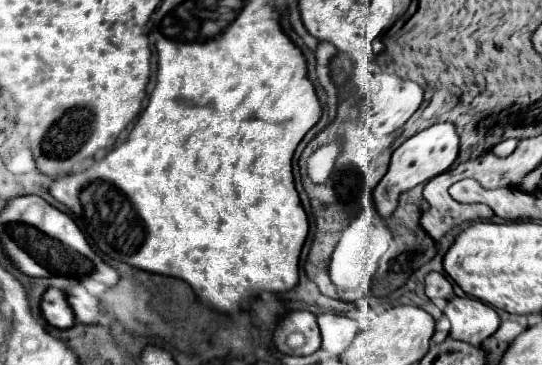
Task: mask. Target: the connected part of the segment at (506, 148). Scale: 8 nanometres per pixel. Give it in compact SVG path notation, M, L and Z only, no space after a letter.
M505 139L493 147L493 153L495 155L511 155L515 151L515 147L517 147L517 139Z

